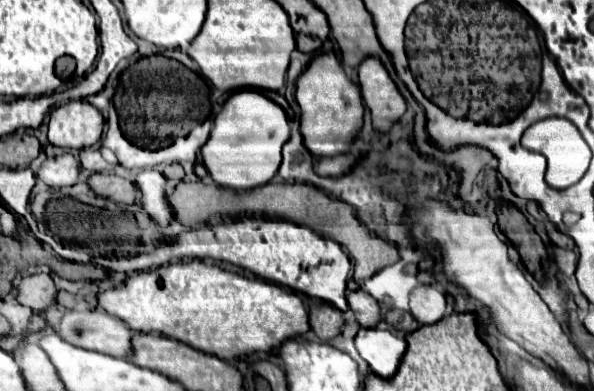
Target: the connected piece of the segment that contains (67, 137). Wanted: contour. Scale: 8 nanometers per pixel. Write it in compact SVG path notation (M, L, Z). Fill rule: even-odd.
M70 101L52 109L48 141L66 149L82 149L98 143L102 115L86 101Z

